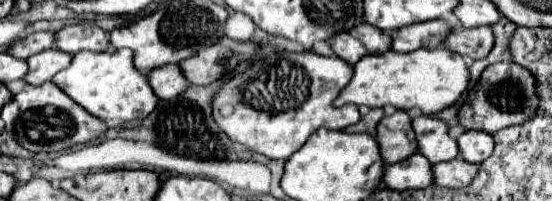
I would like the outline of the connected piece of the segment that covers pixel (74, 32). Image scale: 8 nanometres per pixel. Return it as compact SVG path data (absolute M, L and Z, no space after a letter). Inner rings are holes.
M80 22L64 26L56 32L56 48L68 54L76 54L80 50L106 52L110 48L108 34L92 22Z

